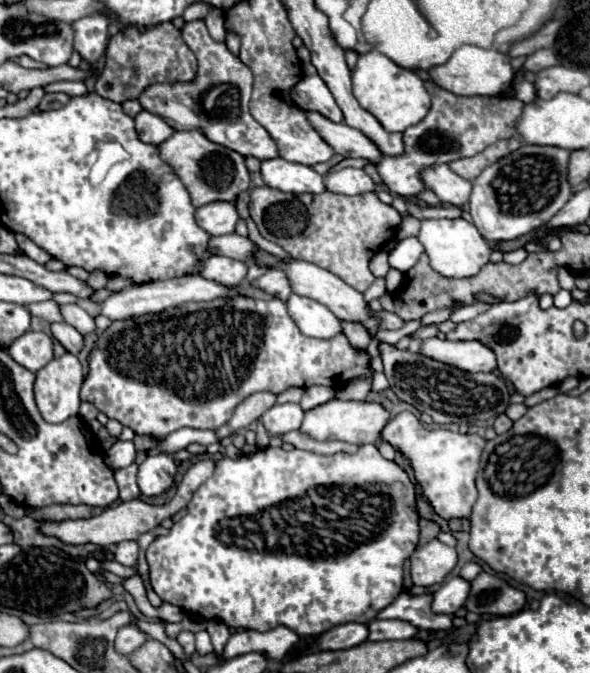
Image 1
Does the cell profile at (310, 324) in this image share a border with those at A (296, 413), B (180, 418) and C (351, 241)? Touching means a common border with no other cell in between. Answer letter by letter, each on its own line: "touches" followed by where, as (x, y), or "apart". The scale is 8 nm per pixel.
A: apart
B: touches (302, 331)
C: apart

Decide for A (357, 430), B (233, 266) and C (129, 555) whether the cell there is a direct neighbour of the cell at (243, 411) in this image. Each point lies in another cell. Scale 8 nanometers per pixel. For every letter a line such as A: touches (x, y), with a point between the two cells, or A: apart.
A: apart
B: apart
C: apart

